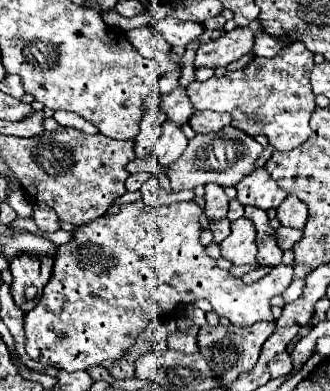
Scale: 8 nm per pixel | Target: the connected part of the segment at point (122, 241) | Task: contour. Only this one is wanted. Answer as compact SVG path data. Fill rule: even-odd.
M137 200L137 202L131 202L131 204L125 204L121 206L119 214L115 216L107 216L107 218L97 218L89 224L83 224L75 230L75 240L71 240L69 244L63 244L59 246L59 254L55 258L55 264L53 264L53 272L51 272L51 278L47 282L47 286L43 288L43 294L41 294L41 300L39 304L29 312L25 314L25 334L27 334L27 342L25 342L25 348L27 348L27 354L33 358L33 360L39 360L43 364L53 364L55 368L63 368L63 370L85 370L89 366L95 366L95 364L103 364L105 360L119 360L137 340L137 336L145 330L145 326L155 320L155 318L161 318L165 314L171 314L175 308L183 306L183 304L189 304L193 300L199 300L199 298L205 298L211 302L213 310L219 314L219 316L225 316L231 324L235 326L251 326L259 320L267 320L267 322L273 322L273 314L271 314L271 304L269 300L277 294L281 294L289 282L293 280L293 266L285 266L285 264L279 264L273 268L271 274L267 274L263 280L247 286L241 278L233 278L229 272L219 268L217 262L213 258L207 256L205 252L205 246L199 242L199 234L201 234L201 214L203 214L203 208L195 202L195 200L189 200L189 202L175 202L171 206L161 206L161 208L151 208L147 202L143 200Z

